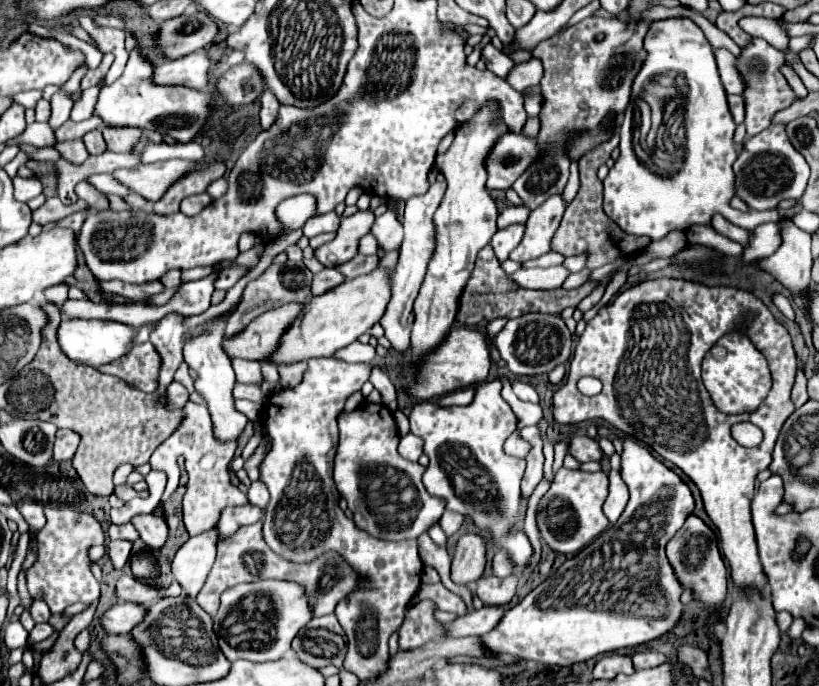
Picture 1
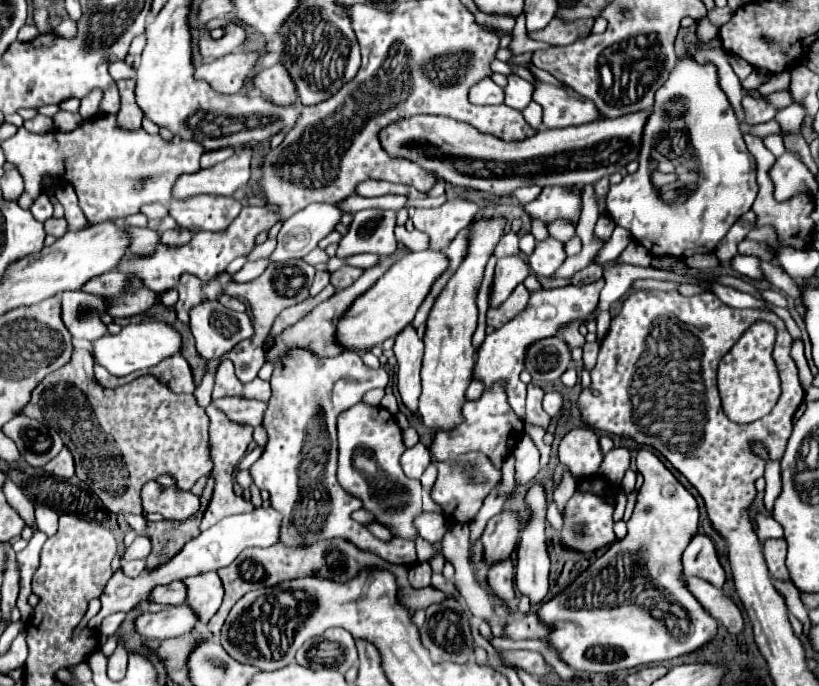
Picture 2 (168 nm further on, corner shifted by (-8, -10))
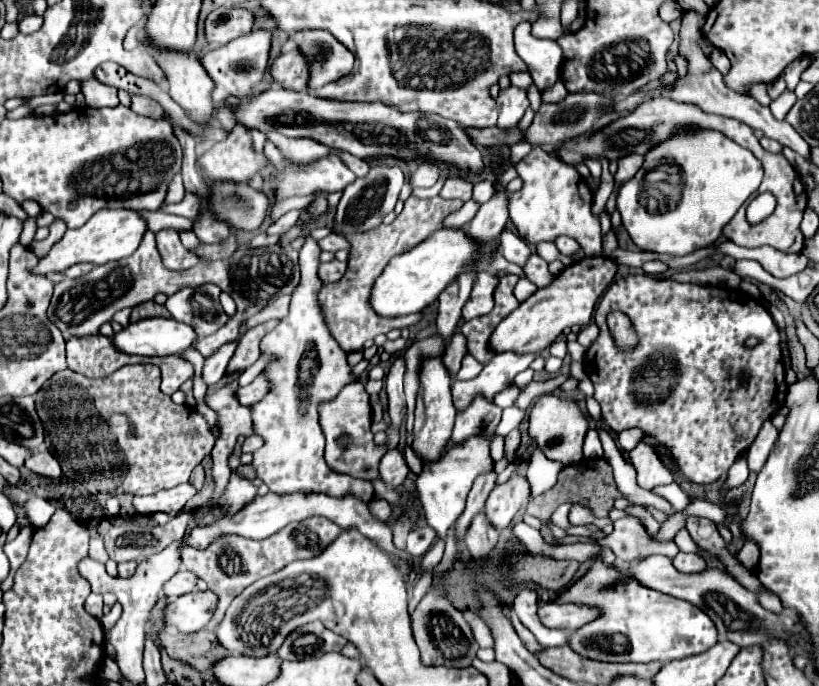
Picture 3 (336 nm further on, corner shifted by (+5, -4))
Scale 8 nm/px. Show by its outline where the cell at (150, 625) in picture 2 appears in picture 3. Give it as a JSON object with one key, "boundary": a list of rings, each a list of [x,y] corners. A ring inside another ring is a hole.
{"boundary":[[[195,591],[181,595],[177,601],[163,609],[165,627],[175,627],[183,633],[195,633],[203,629],[211,617],[215,595],[211,591]]]}

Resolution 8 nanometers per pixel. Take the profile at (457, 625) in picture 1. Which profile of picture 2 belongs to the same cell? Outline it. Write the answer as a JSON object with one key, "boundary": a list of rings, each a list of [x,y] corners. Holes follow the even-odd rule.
{"boundary":[[[530,611],[522,617],[516,617],[512,619],[504,633],[512,639],[542,639],[542,637],[548,637],[552,631],[552,627],[546,627],[546,623],[542,623],[536,615],[536,611]]]}

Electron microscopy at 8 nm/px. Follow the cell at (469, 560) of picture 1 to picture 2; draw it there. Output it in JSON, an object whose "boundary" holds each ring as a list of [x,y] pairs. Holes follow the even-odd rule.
{"boundary":[[[502,511],[486,523],[486,529],[482,533],[482,545],[488,567],[512,555],[514,547],[518,545],[520,529],[522,529],[522,521],[520,515],[514,511]]]}

